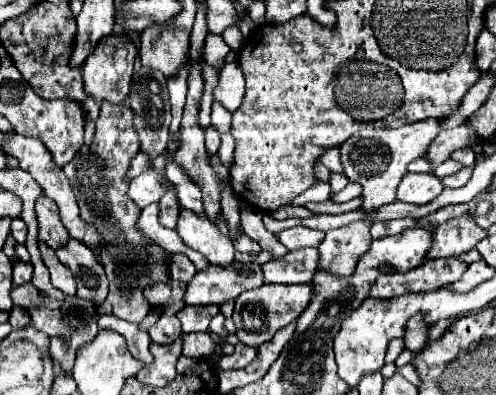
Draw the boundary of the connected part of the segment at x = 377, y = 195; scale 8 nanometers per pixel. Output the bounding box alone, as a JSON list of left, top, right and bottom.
[340,120,440,214]

